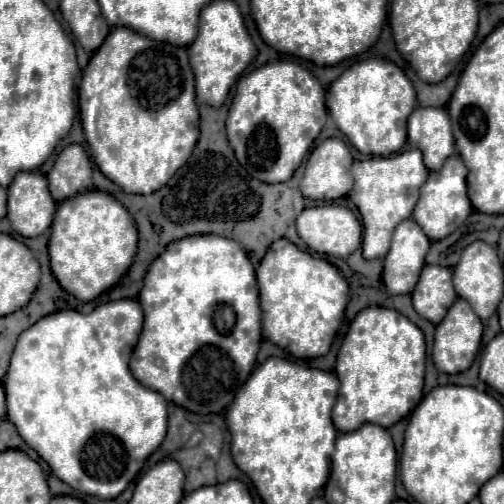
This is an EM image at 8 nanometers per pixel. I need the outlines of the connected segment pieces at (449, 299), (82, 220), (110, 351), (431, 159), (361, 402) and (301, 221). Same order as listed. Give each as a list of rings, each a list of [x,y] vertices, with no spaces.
[[[425,266],[421,278],[411,294],[417,314],[433,324],[439,324],[451,304],[457,300],[451,268],[445,266]]]
[[[89,190],[83,194],[77,194],[73,198],[67,198],[59,204],[57,214],[51,224],[51,238],[49,238],[49,258],[51,258],[51,270],[59,284],[77,300],[91,302],[97,298],[103,290],[111,288],[131,266],[133,256],[137,252],[137,228],[125,206],[101,190]]]
[[[131,298],[101,304],[91,314],[59,310],[41,318],[19,336],[3,380],[7,418],[15,424],[23,442],[49,464],[59,480],[101,500],[113,500],[129,486],[149,454],[161,446],[167,432],[165,398],[141,386],[129,370],[129,358],[137,346],[139,330],[143,330],[143,310]]]
[[[415,108],[407,122],[407,142],[423,150],[425,166],[439,170],[455,152],[451,118],[445,108]]]
[[[371,306],[357,314],[347,336],[343,338],[341,350],[337,354],[335,374],[341,382],[337,404],[333,408],[333,422],[339,432],[357,430],[363,422],[375,422],[383,428],[397,424],[405,418],[423,398],[423,376],[425,376],[425,340],[423,332],[401,312]]]
[[[335,204],[305,208],[297,218],[297,232],[299,232],[301,240],[313,252],[329,254],[329,256],[337,256],[337,258],[347,258],[361,244],[361,224],[357,222],[357,218],[353,216],[353,212],[349,208],[335,206]]]

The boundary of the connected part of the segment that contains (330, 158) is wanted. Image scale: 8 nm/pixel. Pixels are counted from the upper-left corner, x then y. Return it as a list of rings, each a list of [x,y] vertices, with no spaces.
[[[327,138],[309,156],[301,194],[311,200],[337,200],[349,194],[353,156],[347,144],[339,138]]]

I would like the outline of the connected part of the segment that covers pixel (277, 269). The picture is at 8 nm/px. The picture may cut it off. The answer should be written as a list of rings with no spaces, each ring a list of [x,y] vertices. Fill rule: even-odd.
[[[275,240],[257,268],[263,310],[263,338],[295,359],[325,356],[343,322],[349,302],[349,284],[343,274],[323,258],[299,250],[289,240]]]

